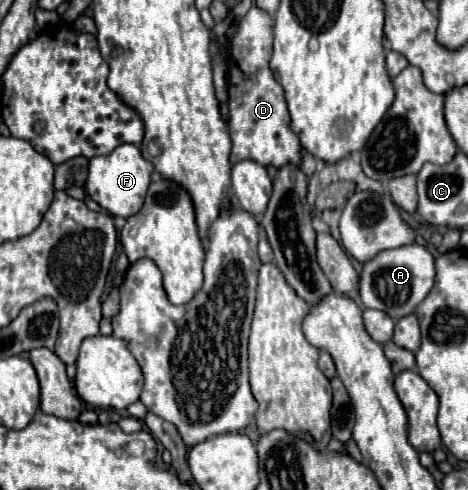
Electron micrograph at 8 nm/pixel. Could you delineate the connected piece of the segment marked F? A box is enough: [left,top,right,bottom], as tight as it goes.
[85,144,153,218]

